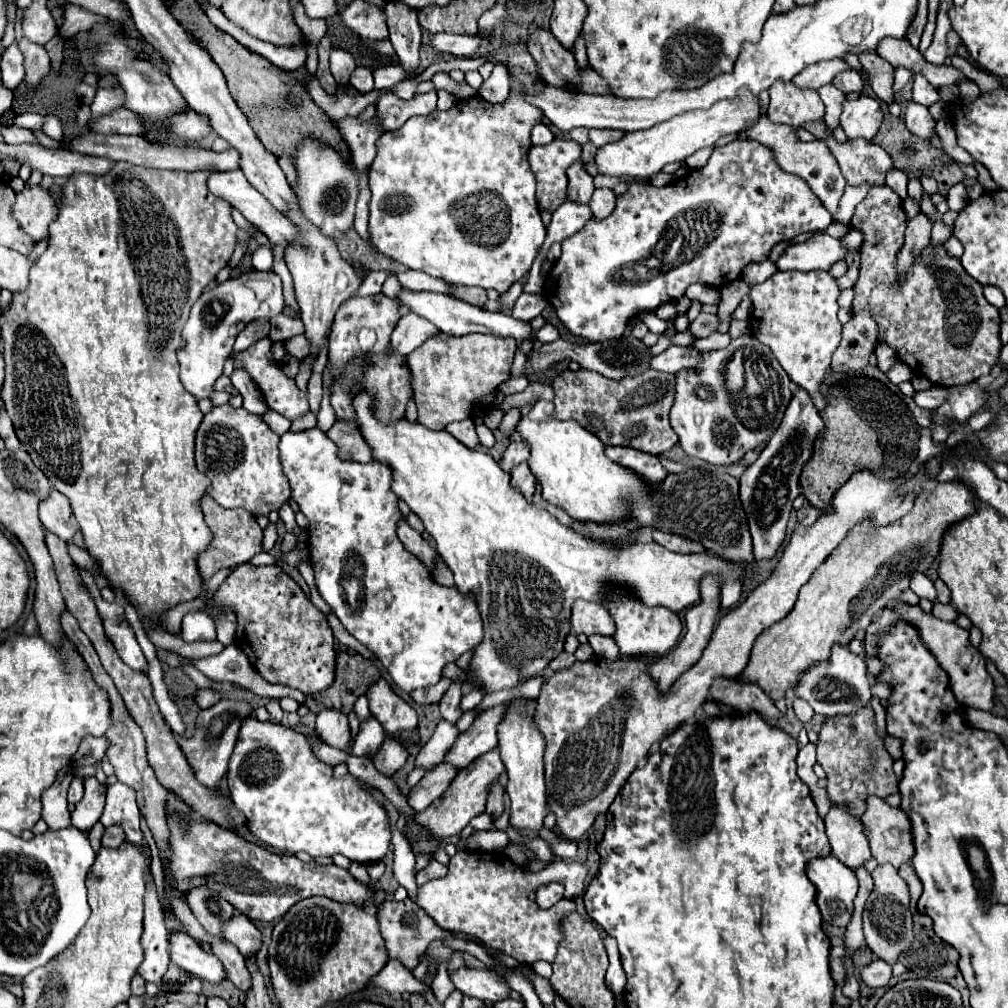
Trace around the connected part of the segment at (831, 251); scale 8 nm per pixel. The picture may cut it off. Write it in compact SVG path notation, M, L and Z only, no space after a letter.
M817 234L801 244L793 244L777 260L779 270L829 270L835 262L845 260L847 248L829 234Z

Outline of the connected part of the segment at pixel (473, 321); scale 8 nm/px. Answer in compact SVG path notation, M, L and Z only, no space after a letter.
M401 290L399 298L397 298L399 304L407 304L411 308L411 312L431 320L441 332L445 334L453 334L453 336L465 336L465 334L473 334L473 332L479 332L479 334L493 334L493 336L511 336L517 344L525 342L525 340L531 340L533 344L537 342L537 338L533 336L533 328L521 320L515 320L511 314L503 314L503 312L487 312L479 306L473 306L473 304L467 304L463 300L457 300L453 296L447 296L447 294L435 294L435 292L407 292L407 290Z

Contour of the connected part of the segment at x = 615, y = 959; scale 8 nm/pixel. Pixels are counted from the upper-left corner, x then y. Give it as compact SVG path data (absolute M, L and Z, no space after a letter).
M607 936L605 940L605 948L607 948L607 954L609 954L609 970L607 970L607 986L609 990L615 994L615 996L621 996L623 988L625 988L625 972L621 968L621 960L619 960L619 950L617 950L617 942L615 938Z

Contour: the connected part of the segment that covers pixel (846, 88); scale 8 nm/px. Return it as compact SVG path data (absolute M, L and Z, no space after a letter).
M853 70L837 74L835 80L833 80L833 84L841 92L845 92L845 94L849 94L849 92L861 92L863 90L863 78L859 76L859 72L853 72Z

